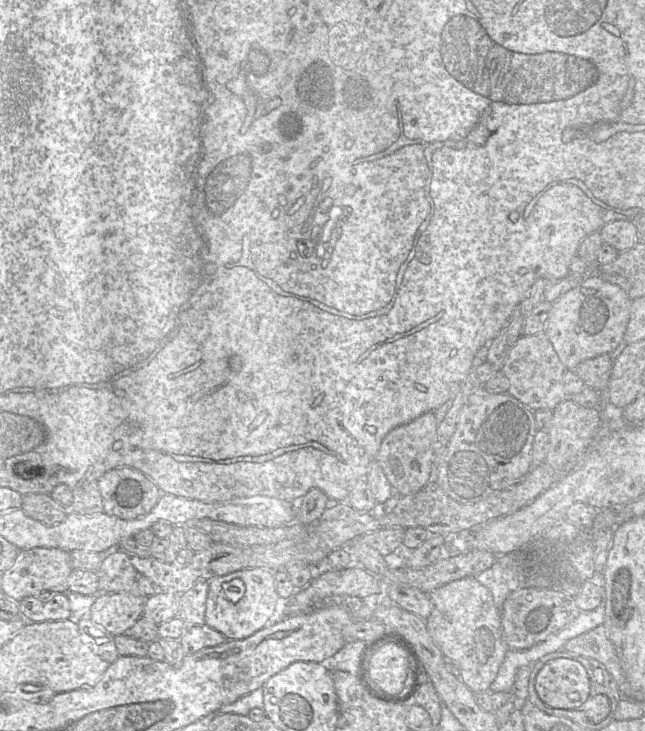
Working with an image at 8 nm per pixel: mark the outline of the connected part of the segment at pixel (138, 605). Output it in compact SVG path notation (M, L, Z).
M121 592L99 593L89 617L113 636L128 633L143 616L147 597Z

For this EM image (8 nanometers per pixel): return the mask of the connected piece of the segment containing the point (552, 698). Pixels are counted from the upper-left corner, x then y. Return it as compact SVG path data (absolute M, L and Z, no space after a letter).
M567 657L547 662L536 676L535 688L541 700L554 708L580 708L590 695L586 669Z

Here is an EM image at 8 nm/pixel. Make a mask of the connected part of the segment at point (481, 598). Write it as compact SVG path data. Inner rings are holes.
M470 576L445 584L429 594L433 610L426 624L434 642L446 658L458 663L460 679L470 690L480 692L490 689L509 650L502 632L501 608L495 605L491 592L476 577Z

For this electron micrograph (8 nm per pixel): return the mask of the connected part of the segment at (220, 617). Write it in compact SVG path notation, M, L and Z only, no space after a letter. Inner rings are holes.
M249 568L210 580L205 623L231 640L240 640L255 634L272 621L287 617L284 616L286 599L279 595L276 588L276 572L268 568Z

